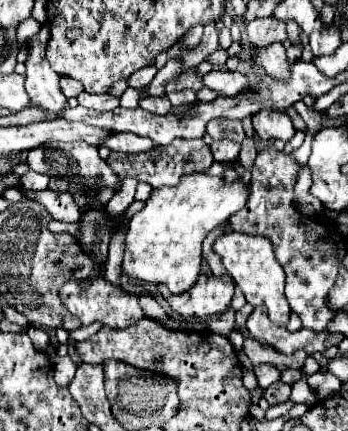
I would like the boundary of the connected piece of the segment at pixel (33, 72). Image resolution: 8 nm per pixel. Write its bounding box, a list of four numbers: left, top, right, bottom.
[26,24,66,110]

